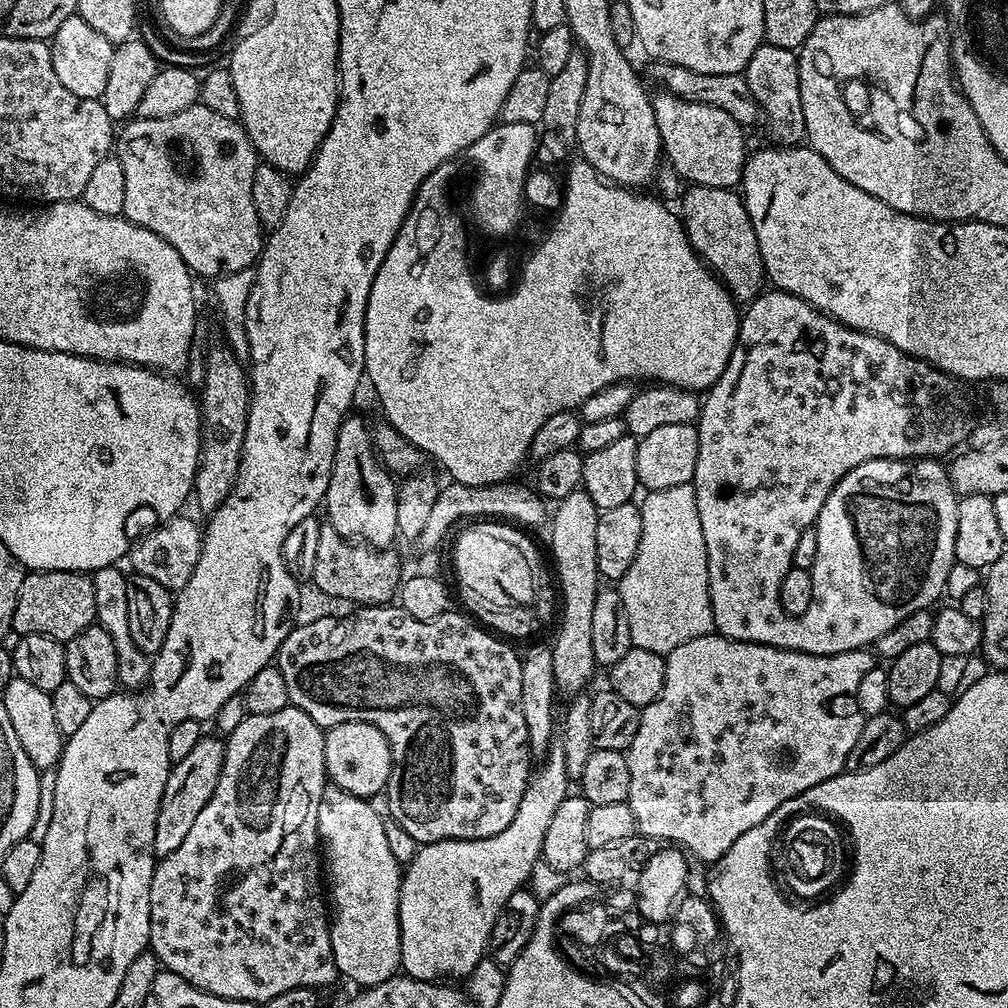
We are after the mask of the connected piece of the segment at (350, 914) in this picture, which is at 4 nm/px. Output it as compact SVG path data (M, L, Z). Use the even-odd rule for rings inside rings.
M335 786L325 787L318 806L320 844L326 848L326 864L332 867L330 888L330 927L334 962L341 977L353 980L356 986L373 988L401 971L400 967L400 881L402 866L390 854L382 818L374 814L374 806L365 797L355 796Z

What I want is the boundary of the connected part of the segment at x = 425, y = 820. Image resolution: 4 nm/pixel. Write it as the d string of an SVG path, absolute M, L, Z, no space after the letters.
M360 606L355 611L353 616L344 616L341 620L335 620L332 616L320 616L317 620L306 621L305 624L297 623L286 634L274 664L282 670L282 678L286 678L291 707L302 709L317 726L325 730L347 720L357 720L370 722L386 734L392 751L392 769L386 789L390 810L398 826L402 826L402 830L406 830L406 834L410 834L410 838L414 838L417 845L433 844L439 840L481 840L494 834L502 834L502 830L506 830L506 826L514 822L514 814L518 814L518 806L530 779L526 717L522 715L521 657L518 652L516 656L512 649L515 647L481 626L475 619L469 618L463 611L460 613L449 610L433 620L414 618L399 606Z

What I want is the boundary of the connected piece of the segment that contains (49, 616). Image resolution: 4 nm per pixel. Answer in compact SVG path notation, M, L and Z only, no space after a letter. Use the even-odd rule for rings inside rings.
M33 572L25 575L22 586L18 590L18 602L14 606L12 630L20 631L22 636L30 634L46 634L50 638L66 642L82 630L86 630L95 621L96 607L94 606L94 586L91 575L83 572Z

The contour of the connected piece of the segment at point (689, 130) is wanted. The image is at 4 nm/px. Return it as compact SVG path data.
M663 90L657 92L652 96L652 105L658 122L660 147L681 181L689 185L735 189L744 178L746 151L742 125L734 122L726 110L718 110L718 106L683 100Z

